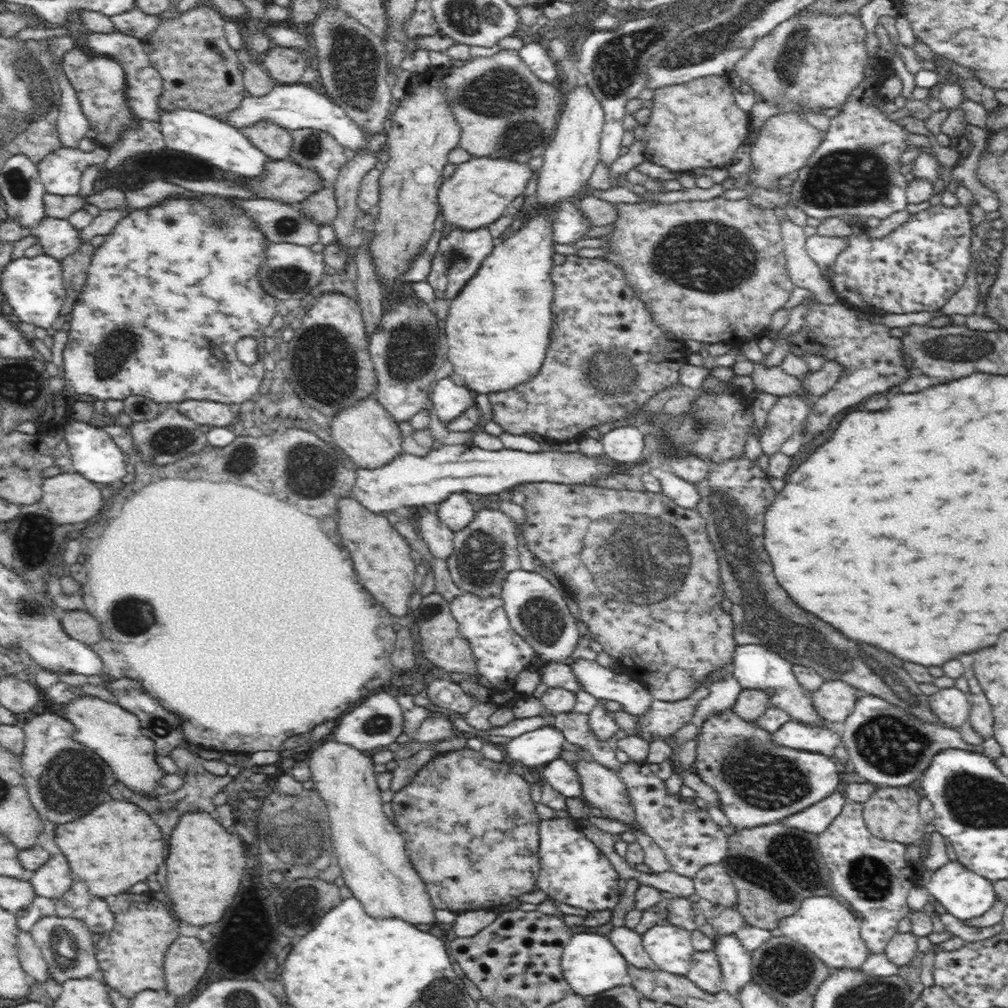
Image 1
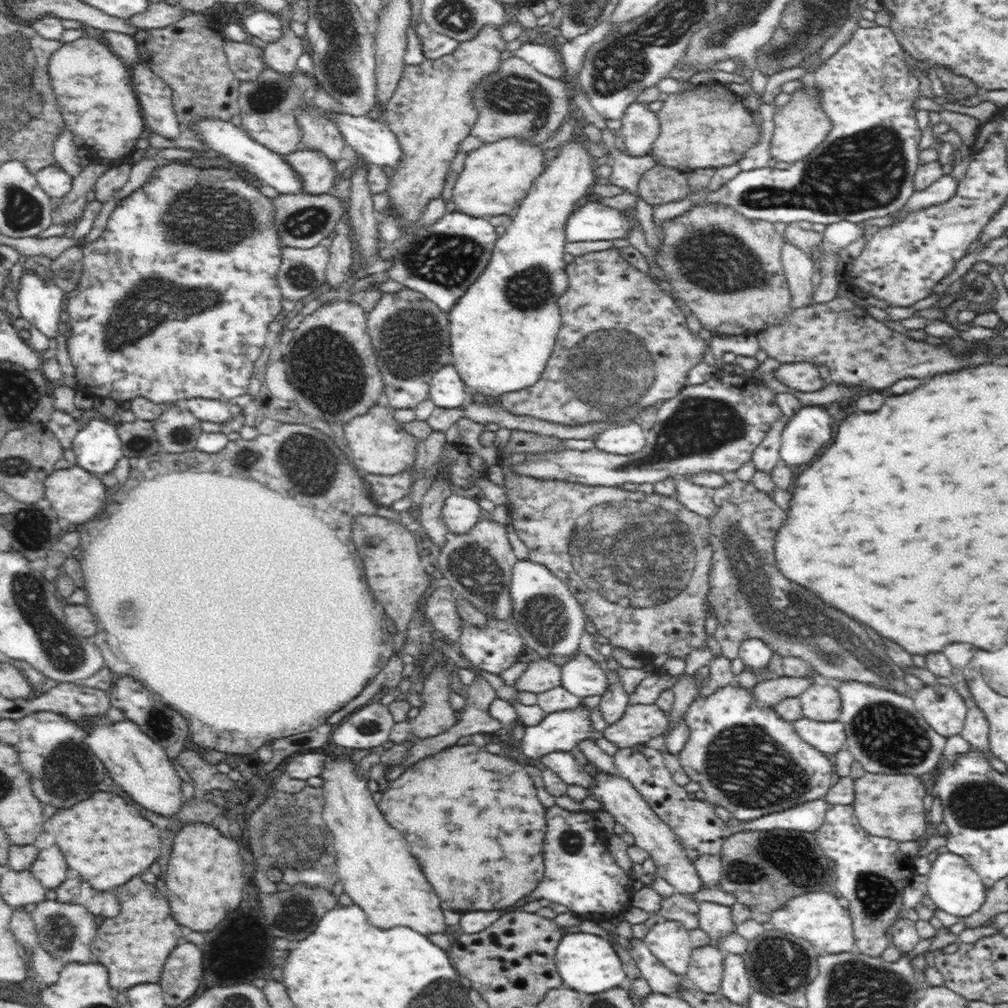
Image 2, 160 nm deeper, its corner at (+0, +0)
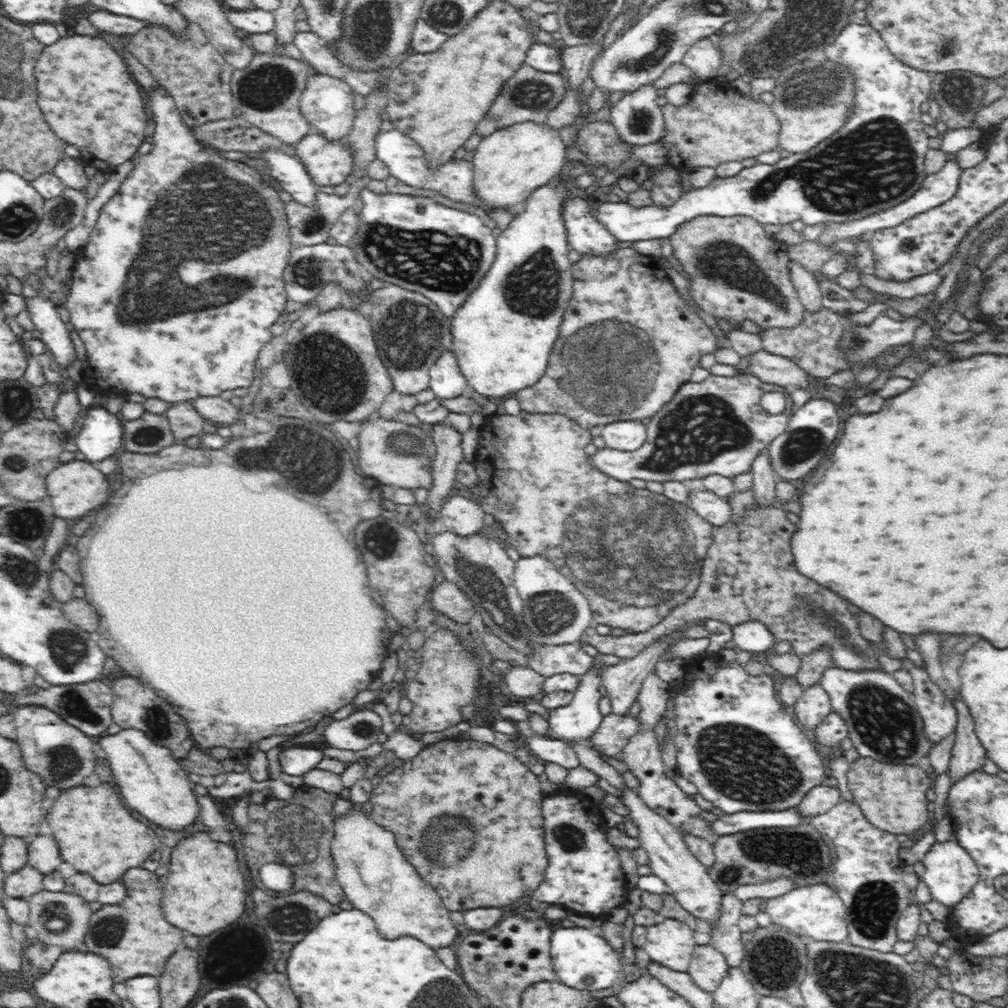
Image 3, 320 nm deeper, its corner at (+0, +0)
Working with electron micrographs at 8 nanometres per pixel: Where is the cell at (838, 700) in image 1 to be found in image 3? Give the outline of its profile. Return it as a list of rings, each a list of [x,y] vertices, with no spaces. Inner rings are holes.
[[[818,684],[806,687],[790,709],[793,712],[795,720],[801,725],[802,730],[805,732],[811,731],[812,734],[813,730],[821,723],[823,718],[828,716],[833,710],[828,693]]]

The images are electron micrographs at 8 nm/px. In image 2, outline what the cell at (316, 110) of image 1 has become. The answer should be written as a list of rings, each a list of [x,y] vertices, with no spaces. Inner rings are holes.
[[[346,112],[328,113],[335,126],[343,134],[343,139],[354,149],[358,158],[371,165],[399,168],[403,150],[398,137],[386,122],[373,121],[368,116],[352,116]]]

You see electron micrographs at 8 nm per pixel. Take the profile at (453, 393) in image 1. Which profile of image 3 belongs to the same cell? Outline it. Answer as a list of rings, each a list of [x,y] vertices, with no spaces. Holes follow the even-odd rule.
[[[451,349],[442,352],[429,370],[429,388],[438,399],[457,398],[463,395],[466,378],[462,375],[456,355]]]

